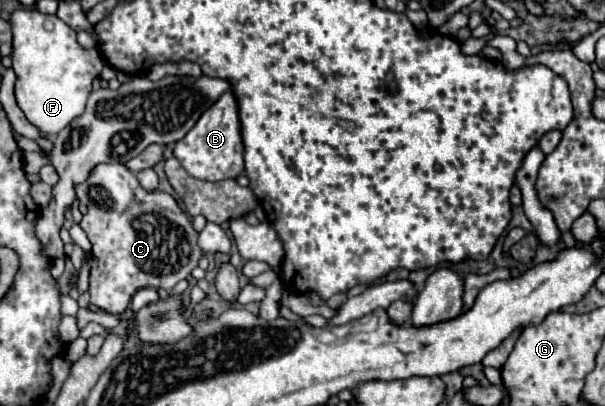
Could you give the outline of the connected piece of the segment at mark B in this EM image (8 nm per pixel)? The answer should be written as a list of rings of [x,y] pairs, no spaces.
[[[225,92],[199,120],[197,124],[181,138],[173,148],[175,158],[181,166],[199,180],[225,180],[237,178],[243,174],[243,142],[241,142],[241,124],[237,114],[237,102],[231,92]]]

